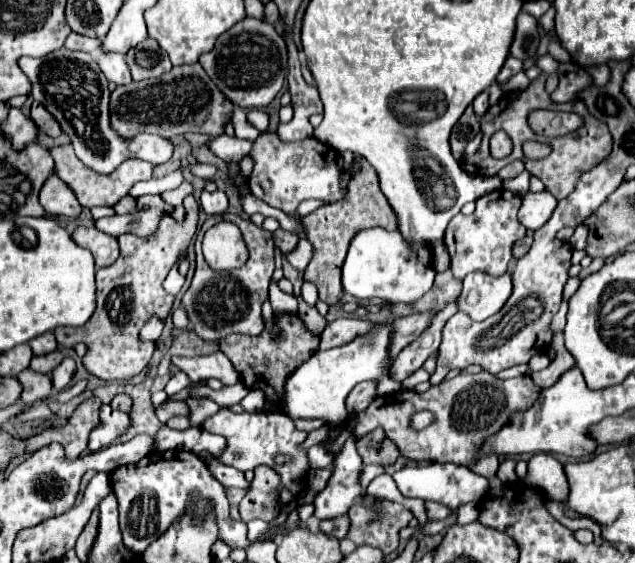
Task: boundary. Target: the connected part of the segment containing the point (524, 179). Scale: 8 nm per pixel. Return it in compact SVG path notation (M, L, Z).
M525 170L525 172L521 172L517 178L503 180L503 188L511 190L513 194L523 196L523 194L527 194L527 192L529 192L529 182L531 182L531 174Z

